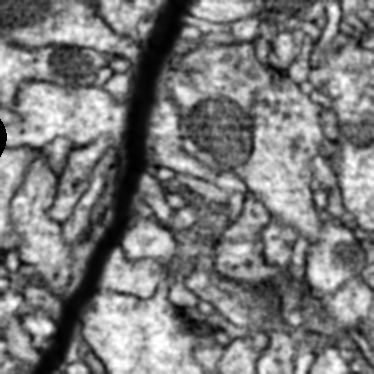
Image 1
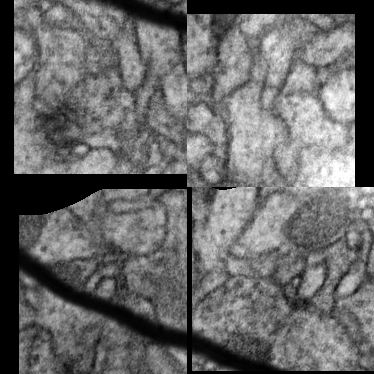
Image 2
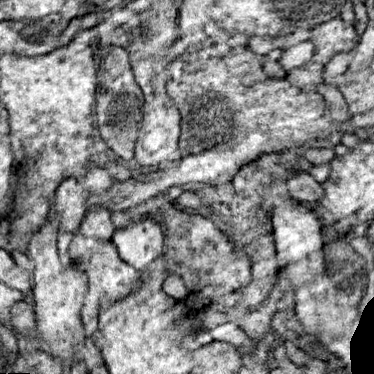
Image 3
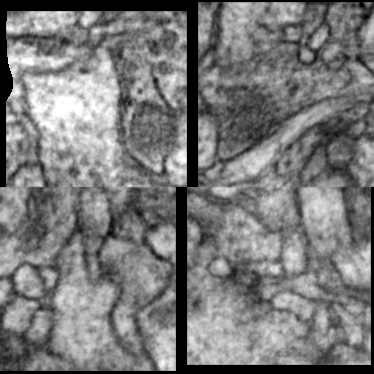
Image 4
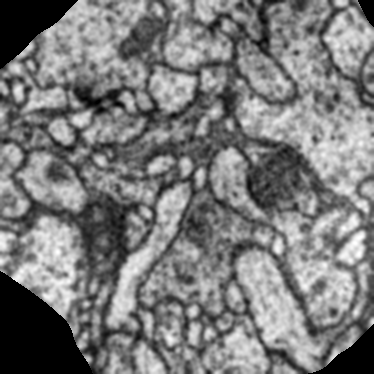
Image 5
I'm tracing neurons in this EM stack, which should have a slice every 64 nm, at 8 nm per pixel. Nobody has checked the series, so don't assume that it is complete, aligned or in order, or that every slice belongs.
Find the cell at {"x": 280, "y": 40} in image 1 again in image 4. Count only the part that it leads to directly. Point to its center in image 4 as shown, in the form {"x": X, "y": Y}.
{"x": 317, "y": 41}

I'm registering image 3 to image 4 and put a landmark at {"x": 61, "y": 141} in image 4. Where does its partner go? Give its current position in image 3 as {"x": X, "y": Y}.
{"x": 33, "y": 123}

